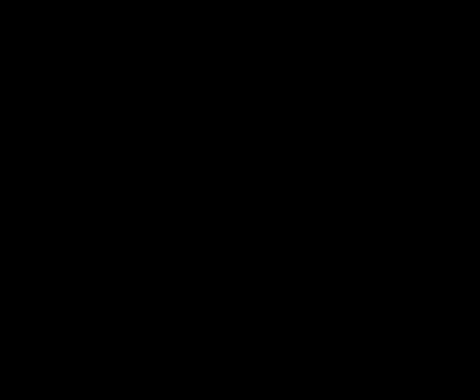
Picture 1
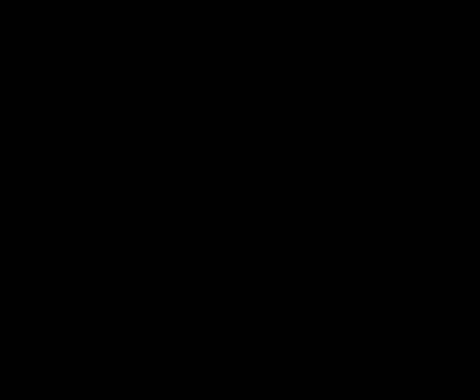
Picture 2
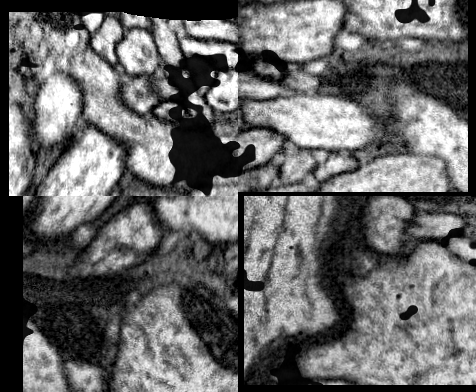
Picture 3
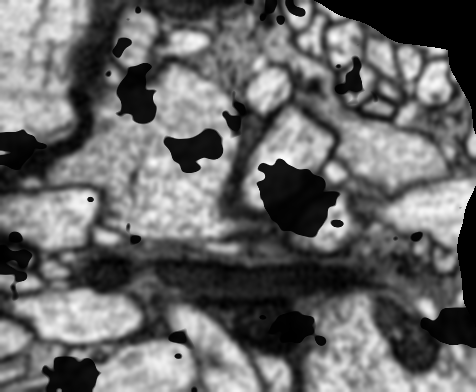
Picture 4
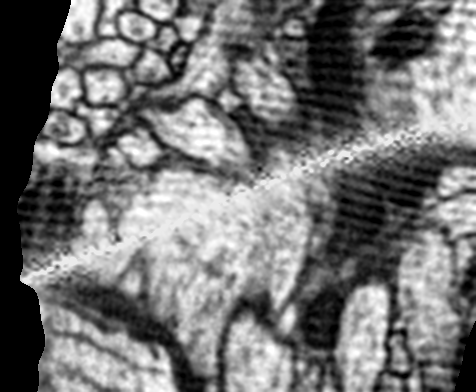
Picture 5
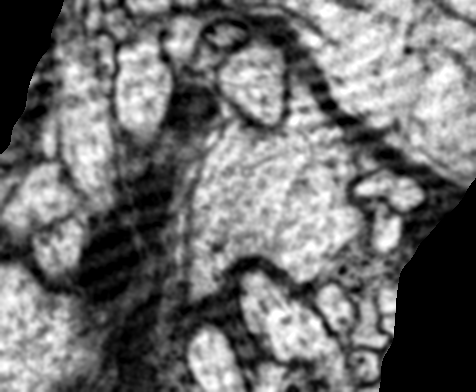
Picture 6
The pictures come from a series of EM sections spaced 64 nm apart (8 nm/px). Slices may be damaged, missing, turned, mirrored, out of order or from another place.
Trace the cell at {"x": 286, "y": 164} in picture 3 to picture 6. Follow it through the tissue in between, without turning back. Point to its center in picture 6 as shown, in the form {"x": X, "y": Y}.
{"x": 116, "y": 23}

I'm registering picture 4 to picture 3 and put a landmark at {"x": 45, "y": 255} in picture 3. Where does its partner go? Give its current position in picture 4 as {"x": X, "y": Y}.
{"x": 235, "y": 241}

